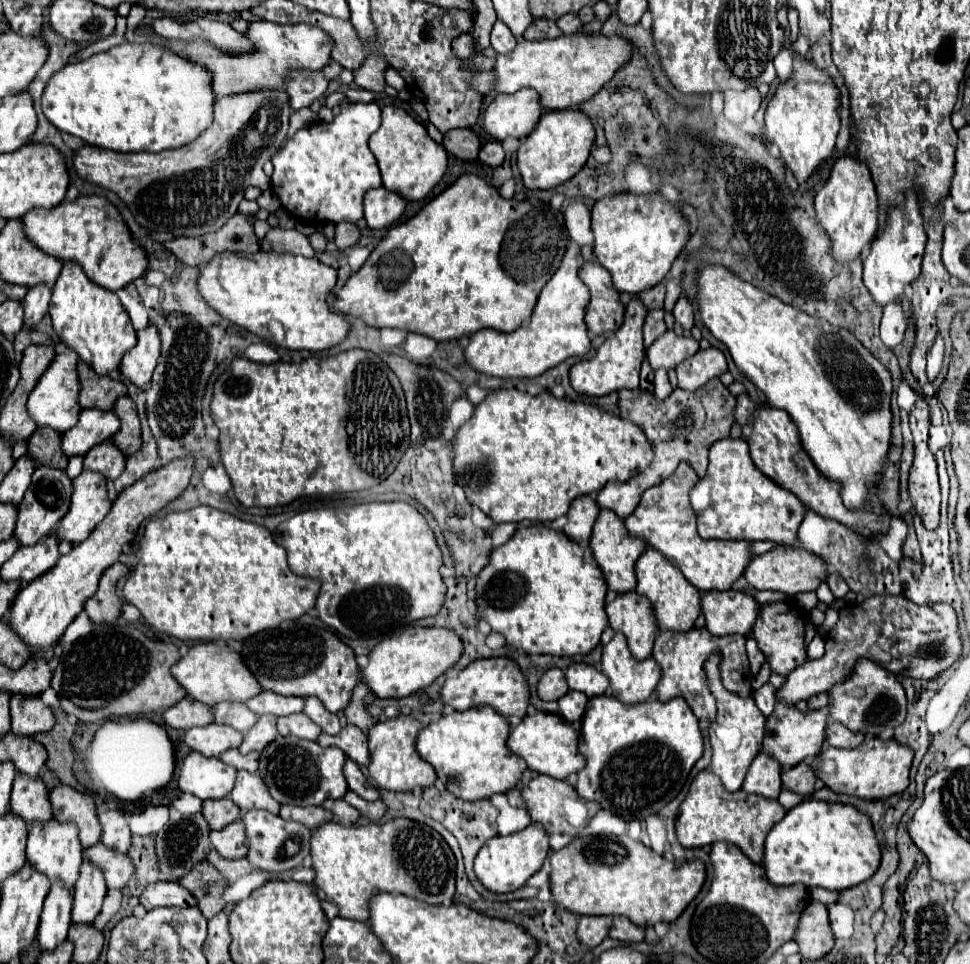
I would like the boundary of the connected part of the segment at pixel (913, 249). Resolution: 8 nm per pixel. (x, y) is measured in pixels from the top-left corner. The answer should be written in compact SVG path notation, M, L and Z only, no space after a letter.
M908 192L904 206L888 210L886 224L878 230L878 234L870 246L870 252L864 260L864 286L868 288L870 296L880 306L902 300L906 288L916 282L916 278L920 276L924 248L926 248L924 218L920 214L916 196L912 192Z

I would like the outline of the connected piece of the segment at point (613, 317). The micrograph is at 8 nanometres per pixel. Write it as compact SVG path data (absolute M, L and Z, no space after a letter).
M586 260L580 266L580 280L590 288L590 302L586 306L586 316L584 316L588 330L592 330L594 334L614 332L622 324L624 306L620 304L620 294L612 288L612 280L610 280L608 270L604 266L600 266L598 262L594 262L594 260Z

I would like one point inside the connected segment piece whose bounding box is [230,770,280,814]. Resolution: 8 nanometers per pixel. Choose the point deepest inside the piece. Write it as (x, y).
(249, 792)

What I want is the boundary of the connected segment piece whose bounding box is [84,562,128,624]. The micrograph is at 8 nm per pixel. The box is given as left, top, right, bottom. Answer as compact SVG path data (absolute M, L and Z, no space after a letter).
M114 562L110 568L104 570L96 594L88 598L84 604L84 610L94 624L104 624L104 622L108 624L118 620L124 602L116 596L116 582L126 574L128 568L122 562Z

